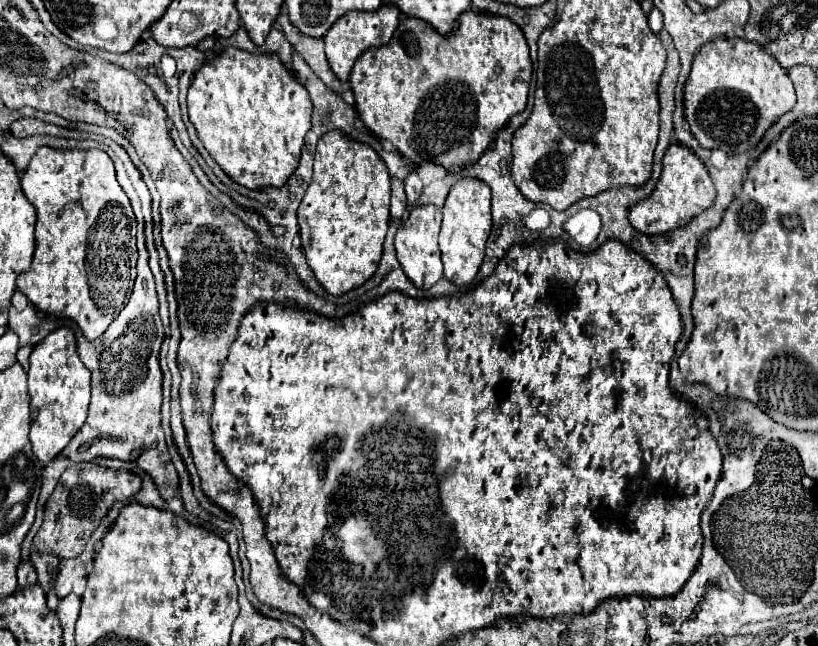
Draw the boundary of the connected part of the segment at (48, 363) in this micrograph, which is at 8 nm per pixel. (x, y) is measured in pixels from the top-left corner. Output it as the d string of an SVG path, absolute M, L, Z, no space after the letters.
M69 327L55 329L41 343L33 347L29 367L29 395L31 395L31 443L33 453L41 463L53 461L71 437L87 419L91 399L91 373L77 357L75 333Z

